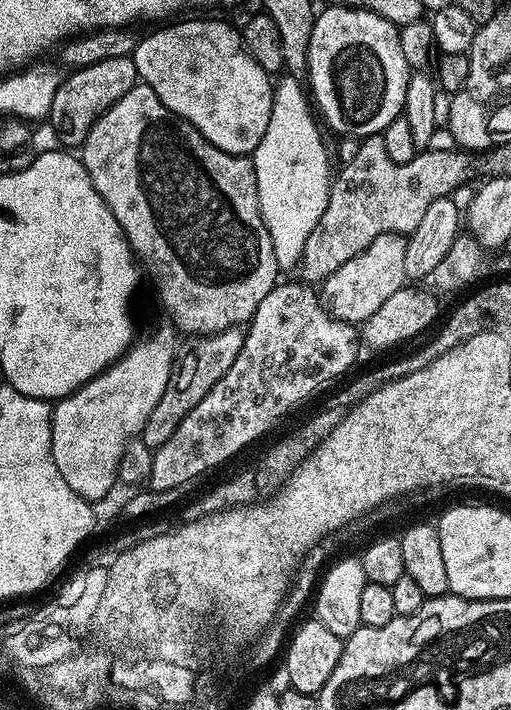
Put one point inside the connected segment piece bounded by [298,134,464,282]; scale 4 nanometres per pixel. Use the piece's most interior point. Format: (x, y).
(372, 195)

